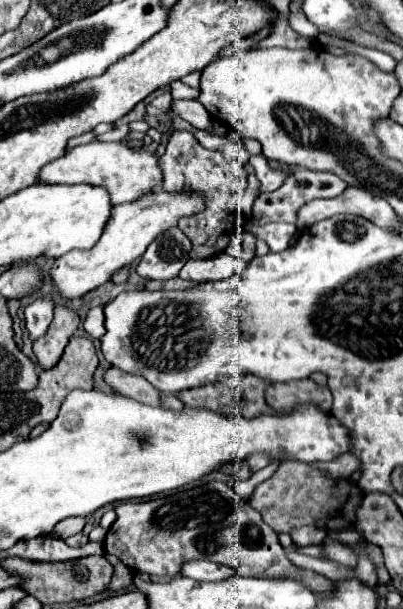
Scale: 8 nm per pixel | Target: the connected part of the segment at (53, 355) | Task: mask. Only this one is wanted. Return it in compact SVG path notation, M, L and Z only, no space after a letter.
M65 307L55 309L55 319L49 325L49 331L33 343L33 353L41 369L51 369L51 365L57 365L65 345L77 331L77 325L79 317L73 311Z

